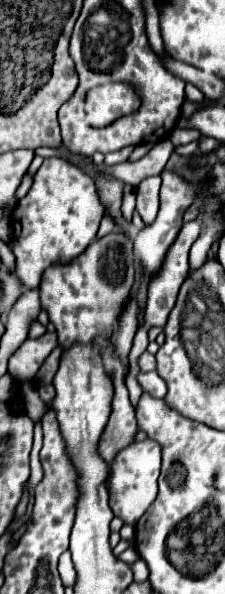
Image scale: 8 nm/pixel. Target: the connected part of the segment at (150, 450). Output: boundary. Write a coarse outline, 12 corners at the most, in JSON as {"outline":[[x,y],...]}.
{"outline":[[135,442],[111,464],[109,504],[135,524],[157,496],[161,448]]}

